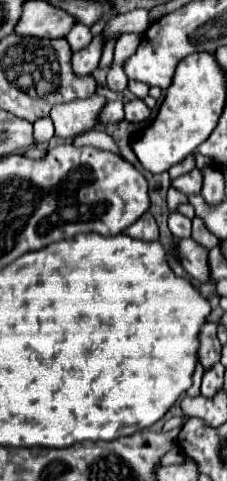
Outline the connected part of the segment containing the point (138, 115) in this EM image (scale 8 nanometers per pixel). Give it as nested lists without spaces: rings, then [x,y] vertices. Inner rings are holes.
[[[126,100],[124,102],[124,112],[126,112],[126,120],[128,122],[144,122],[150,118],[150,110],[144,104],[144,100]]]

